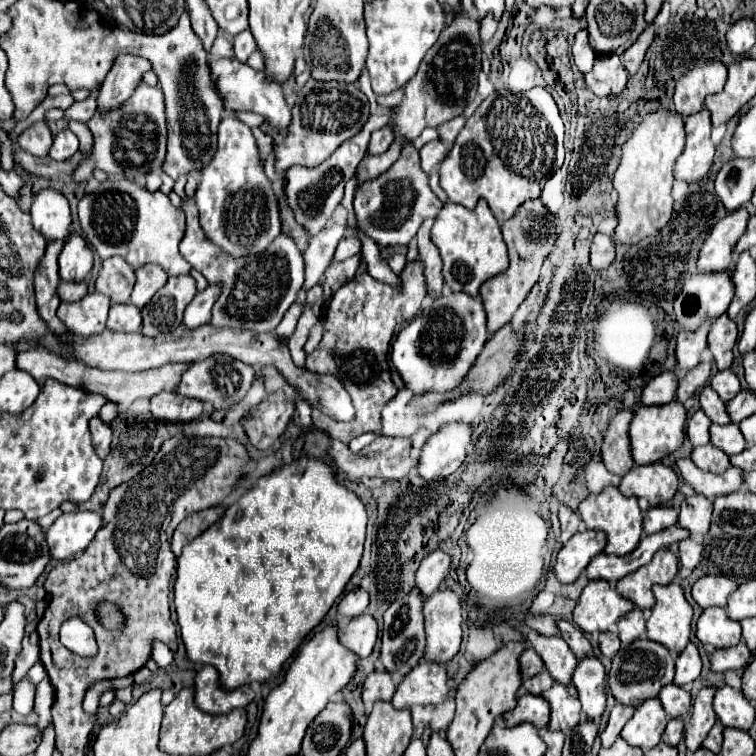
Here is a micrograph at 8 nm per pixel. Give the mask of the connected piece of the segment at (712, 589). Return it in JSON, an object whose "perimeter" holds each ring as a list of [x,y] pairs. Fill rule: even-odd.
{"perimeter":[[[706,575],[694,583],[692,597],[702,609],[726,607],[726,601],[736,591],[736,587],[738,585],[734,581],[722,575]]]}

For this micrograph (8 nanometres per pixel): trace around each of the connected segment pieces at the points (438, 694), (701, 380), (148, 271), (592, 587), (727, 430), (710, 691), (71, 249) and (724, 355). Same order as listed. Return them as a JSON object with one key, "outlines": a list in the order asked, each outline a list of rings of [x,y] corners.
{"outlines":[[[[422,661],[410,671],[404,681],[396,687],[392,705],[412,707],[412,705],[436,705],[442,703],[448,695],[448,677],[446,667],[434,661]]],[[[702,361],[698,367],[690,369],[682,379],[680,379],[680,385],[678,385],[678,401],[686,401],[688,397],[692,397],[698,389],[702,389],[710,377],[710,369],[712,369],[712,363],[710,361]]],[[[146,265],[136,271],[136,285],[132,291],[132,303],[136,307],[144,307],[158,289],[162,289],[168,281],[168,275],[158,265]]],[[[588,581],[574,607],[574,623],[586,633],[616,633],[618,617],[632,609],[634,603],[622,597],[608,581]]],[[[730,423],[726,427],[714,425],[710,429],[710,443],[720,447],[722,451],[726,451],[728,455],[738,455],[740,451],[746,449],[746,439],[744,439],[742,431],[738,429],[738,425],[734,425],[734,423]]],[[[704,687],[704,689],[700,689],[700,693],[694,699],[694,707],[692,707],[692,731],[684,733],[688,753],[694,753],[696,749],[700,749],[700,745],[706,739],[708,731],[716,723],[716,713],[712,709],[714,693],[716,693],[714,687]]],[[[72,233],[64,243],[64,249],[58,257],[60,277],[64,281],[82,281],[92,269],[92,249],[86,239],[78,233]]],[[[722,313],[714,323],[708,333],[708,349],[712,351],[718,369],[730,369],[732,365],[732,351],[738,341],[738,327],[736,323],[728,317],[728,313]]]]}

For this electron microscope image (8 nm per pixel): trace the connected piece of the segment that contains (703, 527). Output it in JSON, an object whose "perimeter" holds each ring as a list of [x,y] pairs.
{"perimeter":[[[704,495],[686,497],[680,509],[678,525],[690,533],[690,537],[702,537],[708,533],[712,523],[712,501]]]}

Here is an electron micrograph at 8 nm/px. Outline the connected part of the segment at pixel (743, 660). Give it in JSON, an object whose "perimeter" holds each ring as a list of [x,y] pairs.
{"perimeter":[[[740,641],[738,645],[730,647],[730,649],[716,649],[710,655],[710,663],[712,663],[712,671],[716,673],[724,673],[728,669],[740,669],[746,667],[748,661],[752,657],[752,651],[746,647],[744,641]]]}

